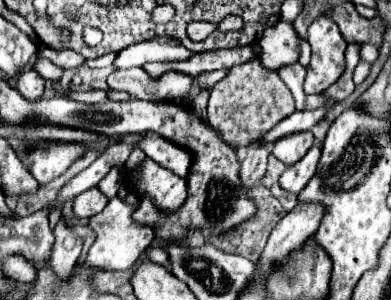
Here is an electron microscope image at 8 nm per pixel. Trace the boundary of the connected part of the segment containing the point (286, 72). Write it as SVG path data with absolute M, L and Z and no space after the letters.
M298 62L288 64L288 66L280 66L278 68L278 76L284 80L284 84L290 88L294 100L296 100L296 108L304 110L304 90L302 90L302 82L306 76L306 68Z

